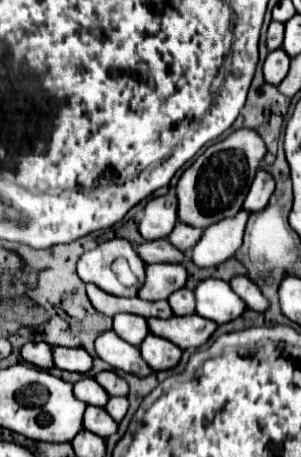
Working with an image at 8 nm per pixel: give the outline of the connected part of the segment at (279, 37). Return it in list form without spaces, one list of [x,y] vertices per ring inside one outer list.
[[[272,21],[270,27],[268,27],[268,37],[266,37],[268,49],[270,49],[270,51],[280,49],[280,47],[282,47],[282,41],[284,41],[284,25]]]

